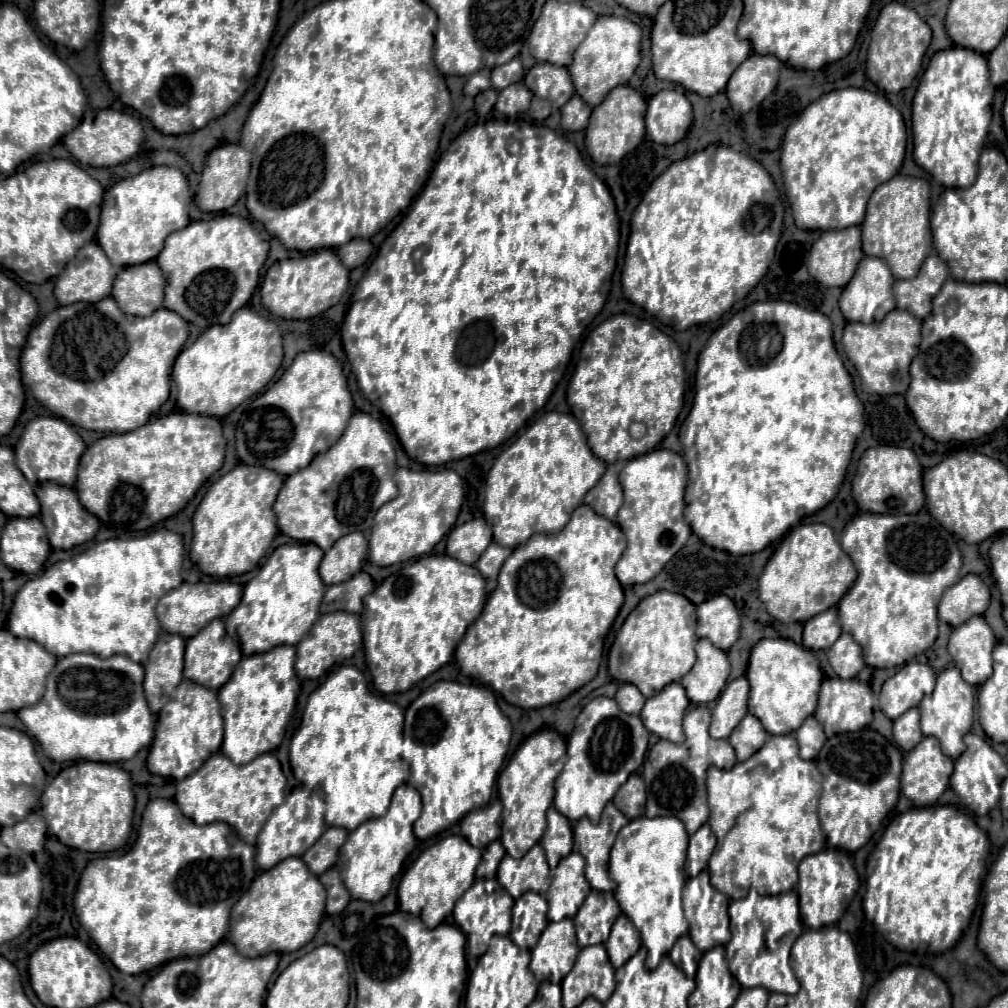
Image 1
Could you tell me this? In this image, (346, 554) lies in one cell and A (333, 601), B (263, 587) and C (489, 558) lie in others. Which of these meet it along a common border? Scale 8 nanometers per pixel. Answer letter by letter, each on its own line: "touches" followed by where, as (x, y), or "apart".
A: touches (344, 581)
B: touches (318, 570)
C: apart

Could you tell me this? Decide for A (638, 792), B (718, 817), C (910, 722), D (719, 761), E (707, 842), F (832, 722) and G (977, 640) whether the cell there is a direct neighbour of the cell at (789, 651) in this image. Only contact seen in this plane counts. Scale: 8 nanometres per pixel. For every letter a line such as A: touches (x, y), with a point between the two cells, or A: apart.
A: apart
B: touches (781, 734)
C: apart
D: apart
E: apart
F: touches (818, 696)
G: apart

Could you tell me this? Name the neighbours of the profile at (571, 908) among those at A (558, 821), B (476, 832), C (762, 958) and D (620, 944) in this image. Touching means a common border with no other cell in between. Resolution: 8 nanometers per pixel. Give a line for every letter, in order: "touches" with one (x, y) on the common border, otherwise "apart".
A: touches (560, 860)
B: apart
C: apart
D: apart

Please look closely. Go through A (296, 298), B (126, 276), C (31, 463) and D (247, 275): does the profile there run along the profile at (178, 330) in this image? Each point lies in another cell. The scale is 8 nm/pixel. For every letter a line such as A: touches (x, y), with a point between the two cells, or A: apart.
A: apart
B: touches (132, 314)
C: touches (66, 420)
D: touches (176, 312)

